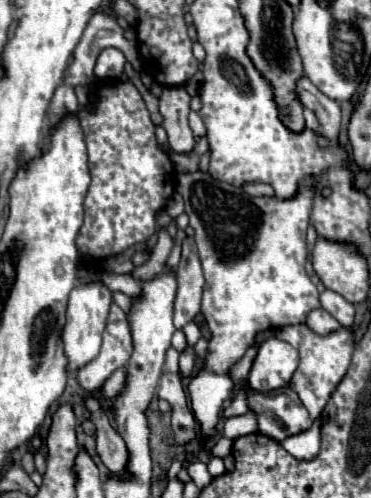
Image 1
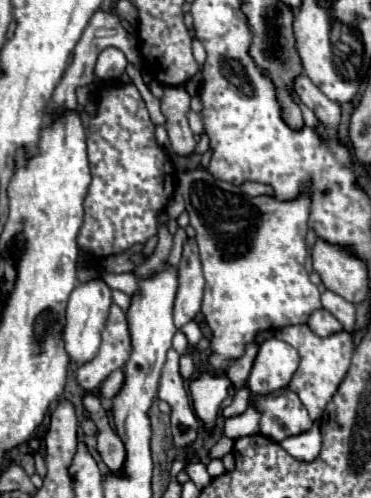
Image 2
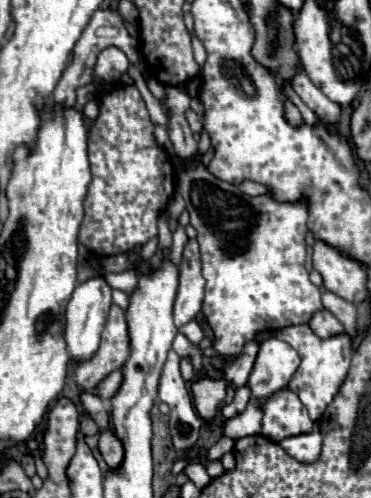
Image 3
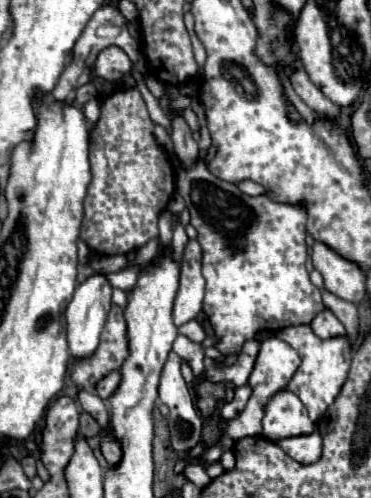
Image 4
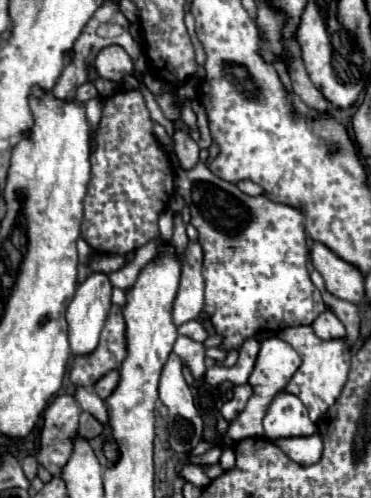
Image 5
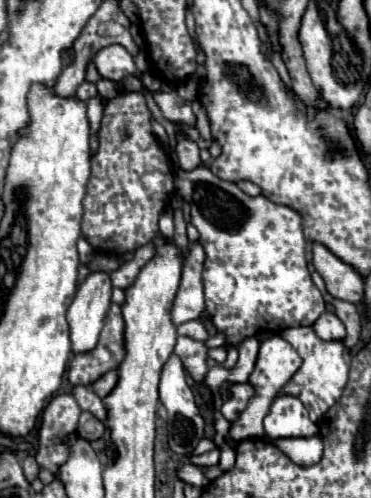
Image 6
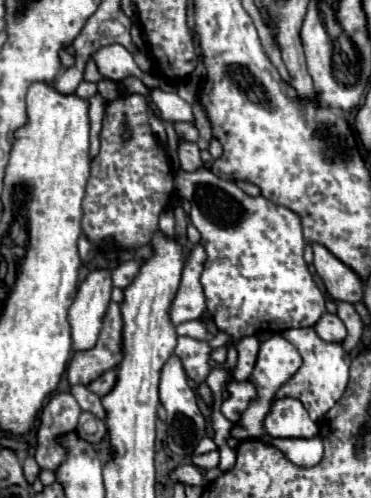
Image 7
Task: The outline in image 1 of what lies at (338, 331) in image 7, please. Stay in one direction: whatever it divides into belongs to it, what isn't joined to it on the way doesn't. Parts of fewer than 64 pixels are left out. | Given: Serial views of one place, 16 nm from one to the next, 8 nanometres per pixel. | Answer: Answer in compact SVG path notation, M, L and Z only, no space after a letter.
M322 308L312 310L312 312L308 314L306 324L308 324L316 334L320 334L320 336L328 336L328 332L336 332L336 330L342 328L340 322L338 322L332 314L324 312Z

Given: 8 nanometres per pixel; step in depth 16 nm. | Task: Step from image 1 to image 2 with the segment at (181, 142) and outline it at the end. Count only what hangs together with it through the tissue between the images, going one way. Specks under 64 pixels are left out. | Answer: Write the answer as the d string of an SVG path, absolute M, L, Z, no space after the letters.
M166 86L160 104L166 116L166 130L174 152L184 158L192 156L196 152L196 140L186 120L186 112L190 110L188 92L182 86Z

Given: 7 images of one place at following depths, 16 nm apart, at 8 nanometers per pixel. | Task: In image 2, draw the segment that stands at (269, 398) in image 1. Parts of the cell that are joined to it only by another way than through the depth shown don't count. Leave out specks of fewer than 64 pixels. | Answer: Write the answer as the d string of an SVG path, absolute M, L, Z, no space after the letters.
M282 388L272 392L272 396L260 398L256 406L262 412L260 432L274 442L308 432L312 428L312 420L304 404L290 388Z

